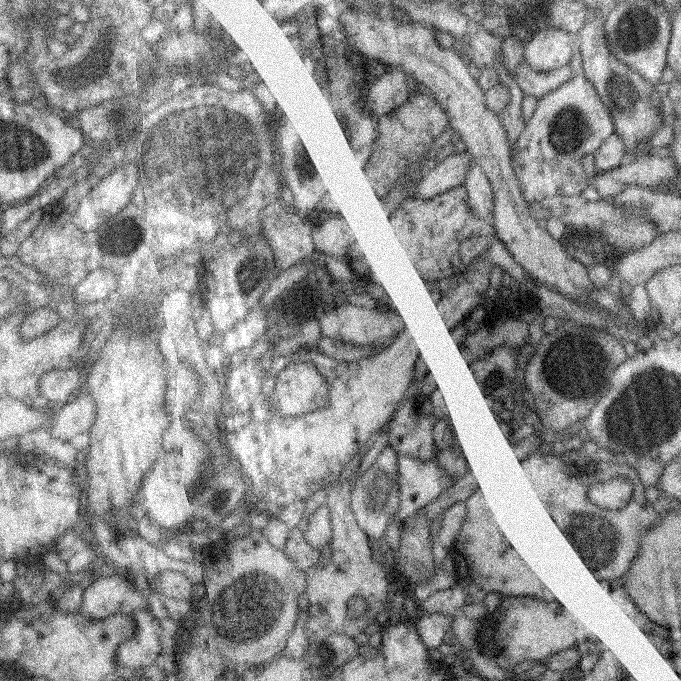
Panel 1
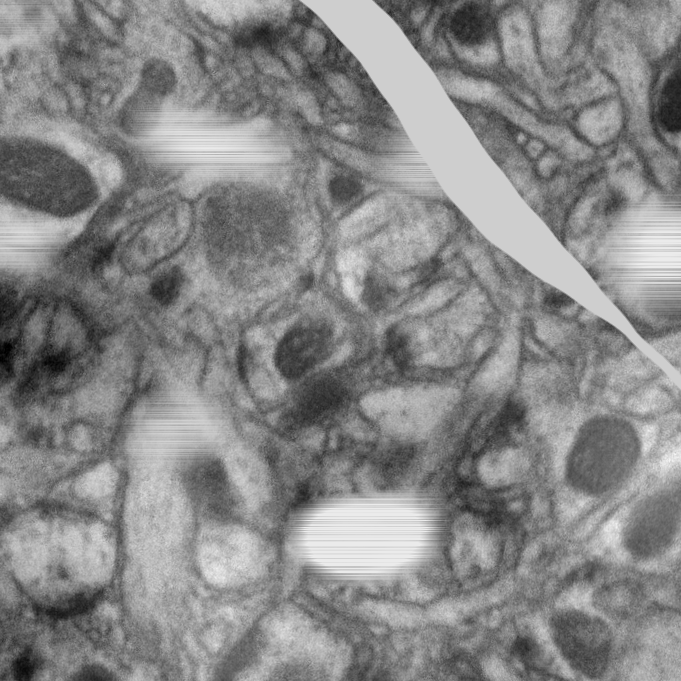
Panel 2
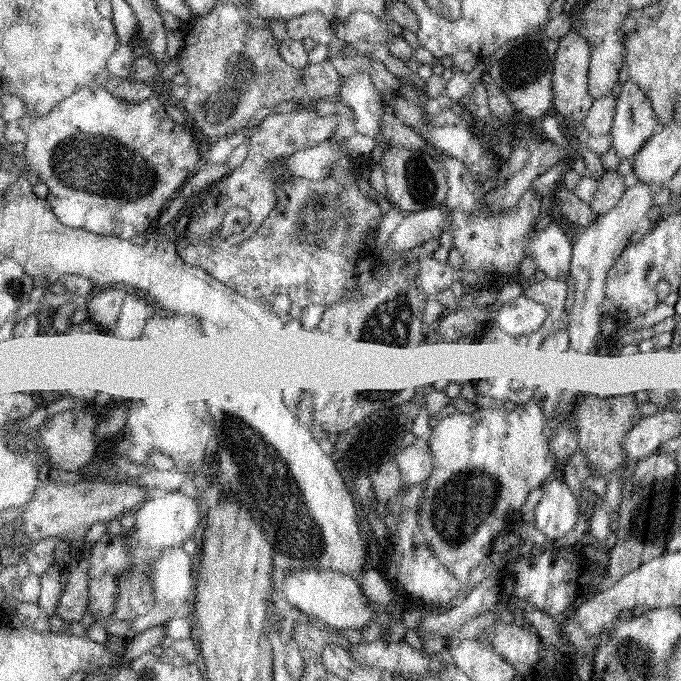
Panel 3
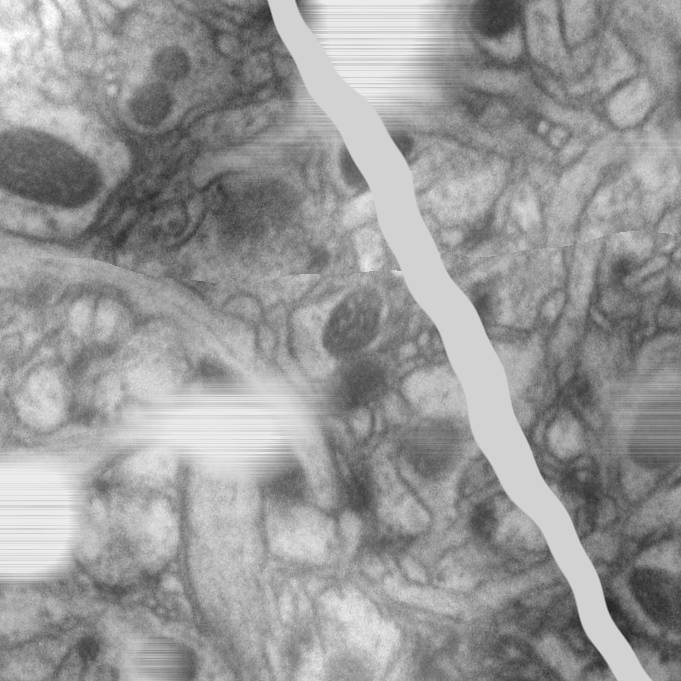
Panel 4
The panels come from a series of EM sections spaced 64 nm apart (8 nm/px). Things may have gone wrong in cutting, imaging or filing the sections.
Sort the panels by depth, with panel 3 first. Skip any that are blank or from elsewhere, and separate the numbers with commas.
3, 4, 2, 1

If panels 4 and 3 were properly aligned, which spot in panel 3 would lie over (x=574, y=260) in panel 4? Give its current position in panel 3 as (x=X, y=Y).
(x=576, y=306)

